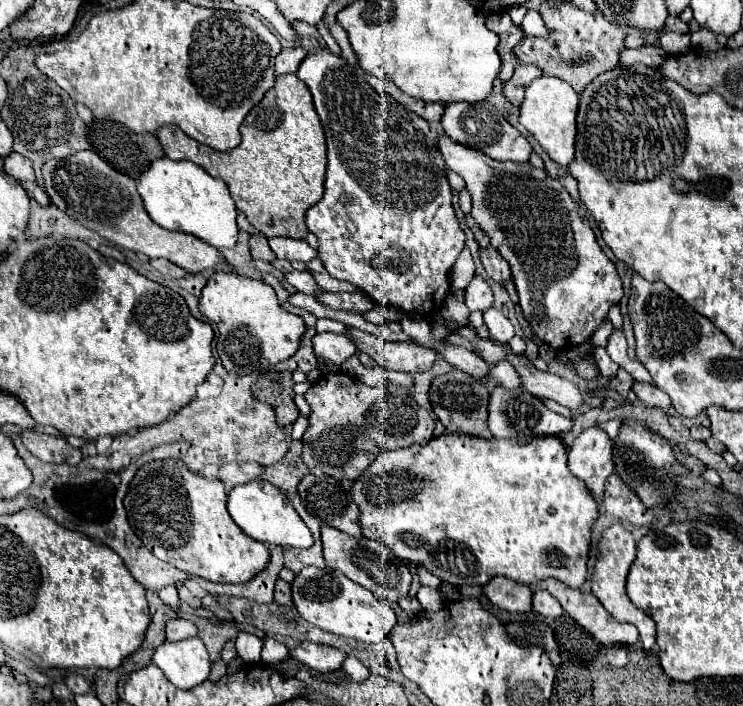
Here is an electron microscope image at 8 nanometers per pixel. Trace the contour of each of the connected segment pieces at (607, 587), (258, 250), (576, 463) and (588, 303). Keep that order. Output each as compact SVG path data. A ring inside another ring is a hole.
M619 523L607 527L601 535L601 539L597 541L597 561L595 561L595 571L593 571L593 595L607 607L607 611L623 623L631 623L639 629L639 639L643 643L643 647L649 651L655 645L655 623L653 619L639 607L635 607L631 603L631 599L625 593L625 579L629 573L631 563L635 561L635 541L633 535Z
M251 235L249 249L251 249L251 257L253 259L263 259L263 261L273 261L275 259L275 253L267 245L267 237L265 235Z
M597 425L595 427L589 427L585 429L575 441L573 445L569 447L569 471L585 483L585 489L593 495L593 499L597 501L599 509L601 509L601 503L603 503L603 491L605 491L605 479L615 471L615 463L611 459L613 455L613 441L607 437L607 433L603 429L599 429Z
M441 135L437 145L447 167L455 171L457 175L461 175L467 183L467 191L471 193L471 199L473 199L471 215L475 217L479 227L489 235L491 245L501 253L503 259L507 259L513 281L515 281L515 289L519 295L521 313L527 319L533 335L555 351L571 349L589 341L591 335L599 329L599 325L607 321L609 309L617 305L619 299L623 297L623 287L621 287L621 279L617 275L613 261L609 261L607 255L601 251L583 209L571 199L567 189L557 179L547 175L545 169L535 169L531 163L519 165L511 161L505 161L505 163L493 161L481 151L473 151L465 145L455 143L447 135Z

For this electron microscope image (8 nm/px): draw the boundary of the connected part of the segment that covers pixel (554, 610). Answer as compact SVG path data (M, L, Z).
M535 589L533 591L533 611L537 611L543 617L561 617L563 607L559 601L545 589Z

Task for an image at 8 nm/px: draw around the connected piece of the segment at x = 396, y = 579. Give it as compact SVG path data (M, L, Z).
M323 527L321 539L323 539L323 557L331 569L339 569L343 575L359 583L361 587L369 589L373 595L377 595L377 599L383 599L387 605L397 607L397 601L401 597L407 597L411 587L411 571L407 563L397 559L393 553L389 553L381 543L365 539L365 537L355 539L333 527Z

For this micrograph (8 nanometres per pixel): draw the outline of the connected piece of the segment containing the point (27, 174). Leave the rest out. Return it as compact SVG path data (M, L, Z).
M11 153L5 157L5 171L17 181L35 181L35 173L31 161L19 153Z

